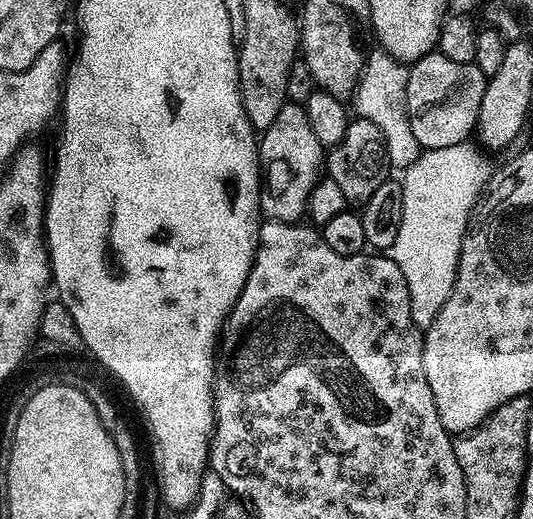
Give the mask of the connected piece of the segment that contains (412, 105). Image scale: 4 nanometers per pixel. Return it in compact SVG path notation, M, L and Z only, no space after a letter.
M433 49L429 55L424 55L408 67L406 81L406 105L410 116L410 129L414 129L414 137L418 137L418 145L424 151L446 149L450 145L467 143L473 138L478 109L482 109L482 93L486 93L489 76L482 73L475 63L450 61L439 49Z

